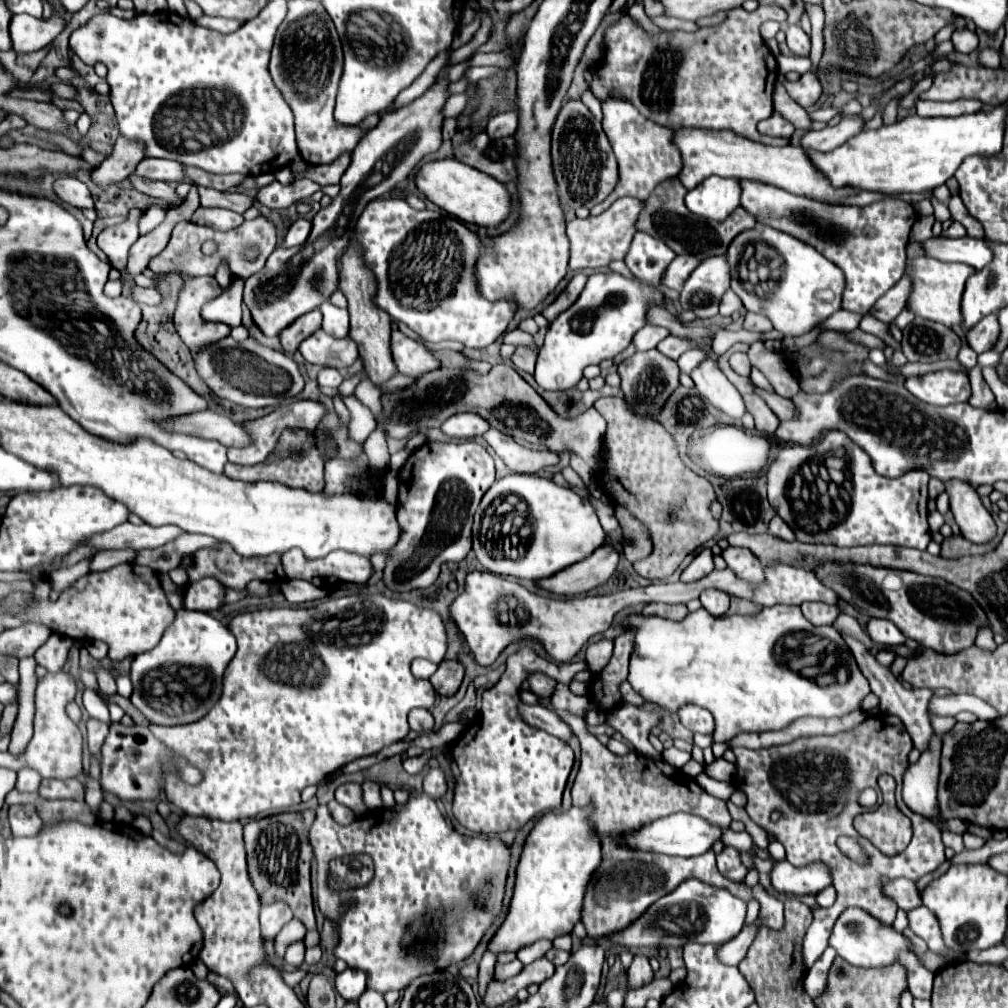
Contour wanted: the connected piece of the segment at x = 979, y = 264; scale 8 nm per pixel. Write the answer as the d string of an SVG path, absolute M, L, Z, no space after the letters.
M931 237L921 245L925 255L929 257L935 257L939 261L965 263L965 265L971 265L973 269L983 269L993 259L993 253L985 245L985 241L973 239L973 237L959 237L959 239Z

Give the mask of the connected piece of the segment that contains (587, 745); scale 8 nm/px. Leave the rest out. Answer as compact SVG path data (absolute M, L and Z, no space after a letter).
M593 709L587 713L585 719L567 715L563 711L557 711L557 715L571 725L571 729L581 741L581 767L571 795L573 795L573 805L591 807L589 821L591 825L595 825L595 831L601 837L601 845L605 839L611 839L615 843L613 839L615 835L639 829L645 823L651 823L659 817L667 817L671 813L693 813L711 821L711 825L717 825L721 829L729 827L731 815L727 811L727 803L709 795L707 791L699 791L699 785L691 783L691 779L687 779L687 775L681 773L679 769L671 767L665 761L647 759L637 751L619 757L611 753L605 745L601 745L597 737L587 731L587 725L603 723L603 719L607 719L603 711Z

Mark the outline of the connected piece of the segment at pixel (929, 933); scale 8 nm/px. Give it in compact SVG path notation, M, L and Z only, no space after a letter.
M923 905L917 909L911 909L909 911L909 927L915 935L925 939L927 947L933 953L939 953L939 955L947 953L947 947L943 943L941 931L939 931L939 921L935 919L935 913L931 909L927 909Z

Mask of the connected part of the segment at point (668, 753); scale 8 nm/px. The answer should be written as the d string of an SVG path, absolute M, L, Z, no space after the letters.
M671 747L671 749L665 749L665 751L663 751L663 759L669 761L671 765L675 765L675 767L683 767L683 765L691 759L691 753L685 753L685 751L681 751L681 749Z

